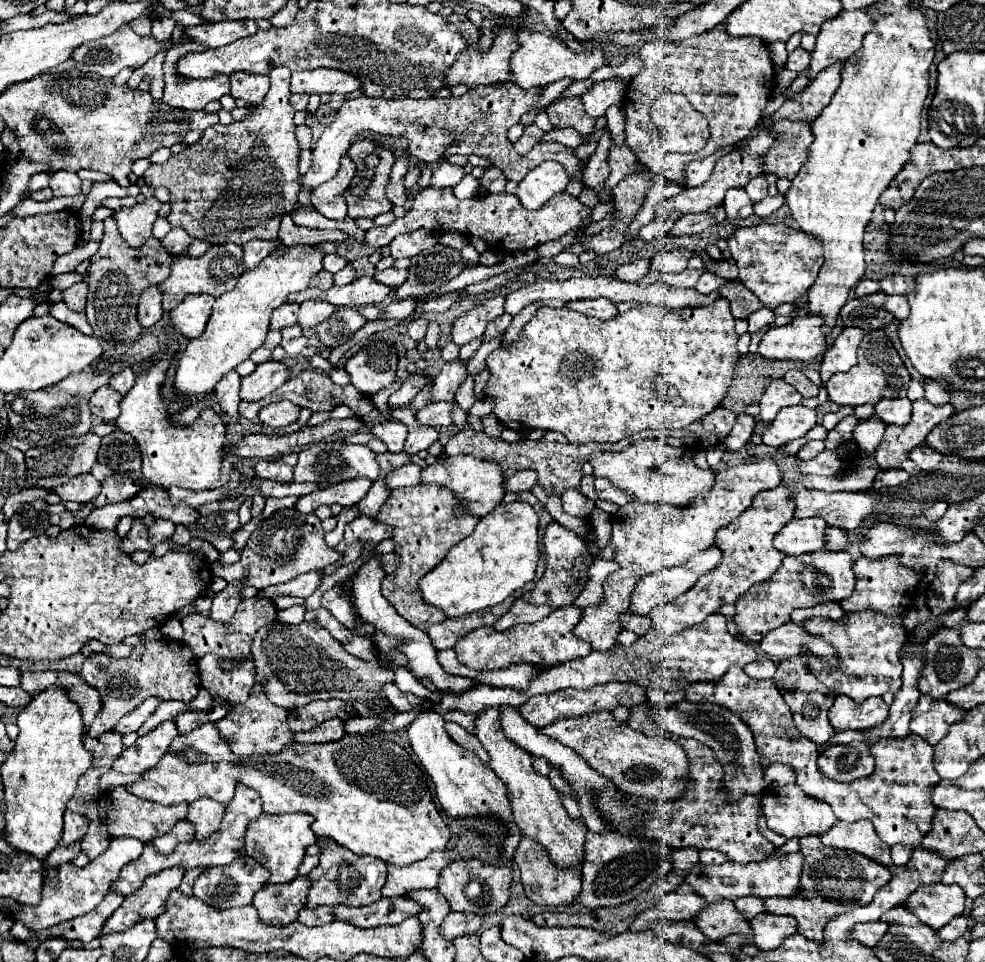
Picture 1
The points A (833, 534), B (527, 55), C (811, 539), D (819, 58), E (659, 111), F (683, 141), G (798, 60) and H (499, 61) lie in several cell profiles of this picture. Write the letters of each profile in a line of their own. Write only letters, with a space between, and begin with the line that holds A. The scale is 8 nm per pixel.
A
B
C
D
E F
G
H

